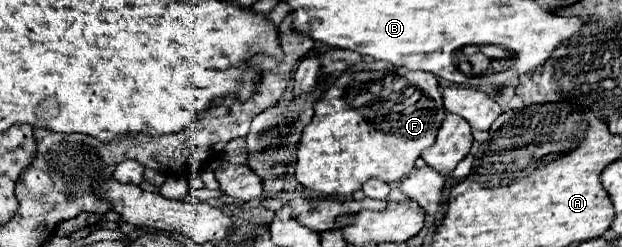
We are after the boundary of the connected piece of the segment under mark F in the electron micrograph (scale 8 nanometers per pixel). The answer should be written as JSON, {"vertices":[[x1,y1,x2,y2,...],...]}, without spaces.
{"vertices":[[375,60,353,64,337,80,317,100,313,120,303,128,297,144,295,178,305,188,347,198,369,178,399,182,415,168,419,154,443,176,451,174,469,154,473,146,471,126,461,116,445,112,441,88,433,74,409,72]]}

